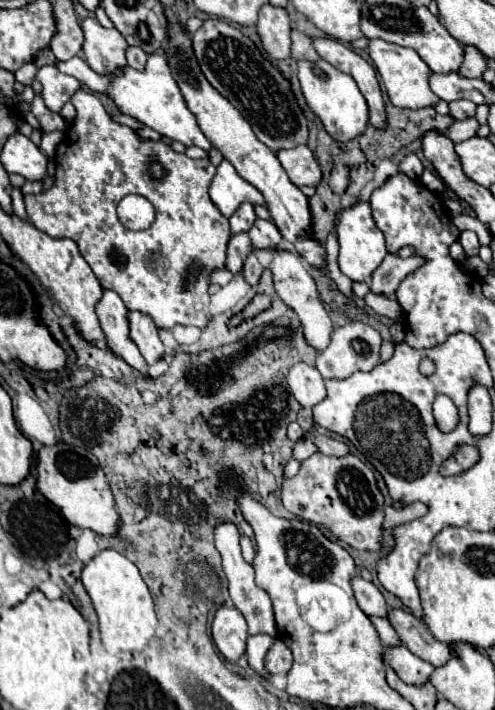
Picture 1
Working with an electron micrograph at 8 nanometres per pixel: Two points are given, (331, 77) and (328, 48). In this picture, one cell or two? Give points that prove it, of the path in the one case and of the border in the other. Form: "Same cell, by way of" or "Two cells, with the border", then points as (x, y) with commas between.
Two cells, with the border (321, 58), (324, 61), (328, 61), (336, 69), (354, 78), (362, 95), (364, 95), (368, 102), (369, 125)

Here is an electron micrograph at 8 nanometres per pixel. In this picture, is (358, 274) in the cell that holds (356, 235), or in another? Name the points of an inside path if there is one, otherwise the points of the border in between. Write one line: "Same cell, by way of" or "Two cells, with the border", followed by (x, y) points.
Same cell, by way of (351, 245)

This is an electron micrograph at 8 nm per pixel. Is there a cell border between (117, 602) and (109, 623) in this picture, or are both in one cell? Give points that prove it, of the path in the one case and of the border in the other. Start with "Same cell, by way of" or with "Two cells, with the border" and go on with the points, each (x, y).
Same cell, by way of (114, 614)

